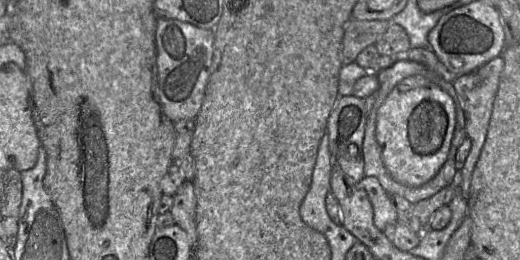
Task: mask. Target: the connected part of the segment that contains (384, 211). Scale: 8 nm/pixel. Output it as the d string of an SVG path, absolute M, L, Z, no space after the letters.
M366 176L361 179L357 187L366 191L373 207L374 224L380 231L383 232L388 225L397 222L397 214L389 194L377 178Z

